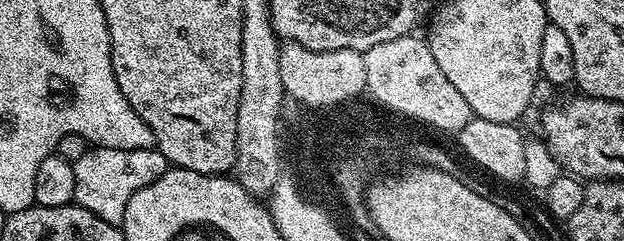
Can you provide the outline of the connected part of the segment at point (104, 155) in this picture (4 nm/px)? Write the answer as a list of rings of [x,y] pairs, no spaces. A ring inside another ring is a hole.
[[[90,147],[83,158],[73,161],[75,170],[75,194],[73,199],[80,208],[91,210],[103,222],[124,225],[127,202],[131,202],[131,194],[143,190],[143,186],[151,186],[171,165],[162,152],[156,147],[147,150],[119,150],[118,148]]]

